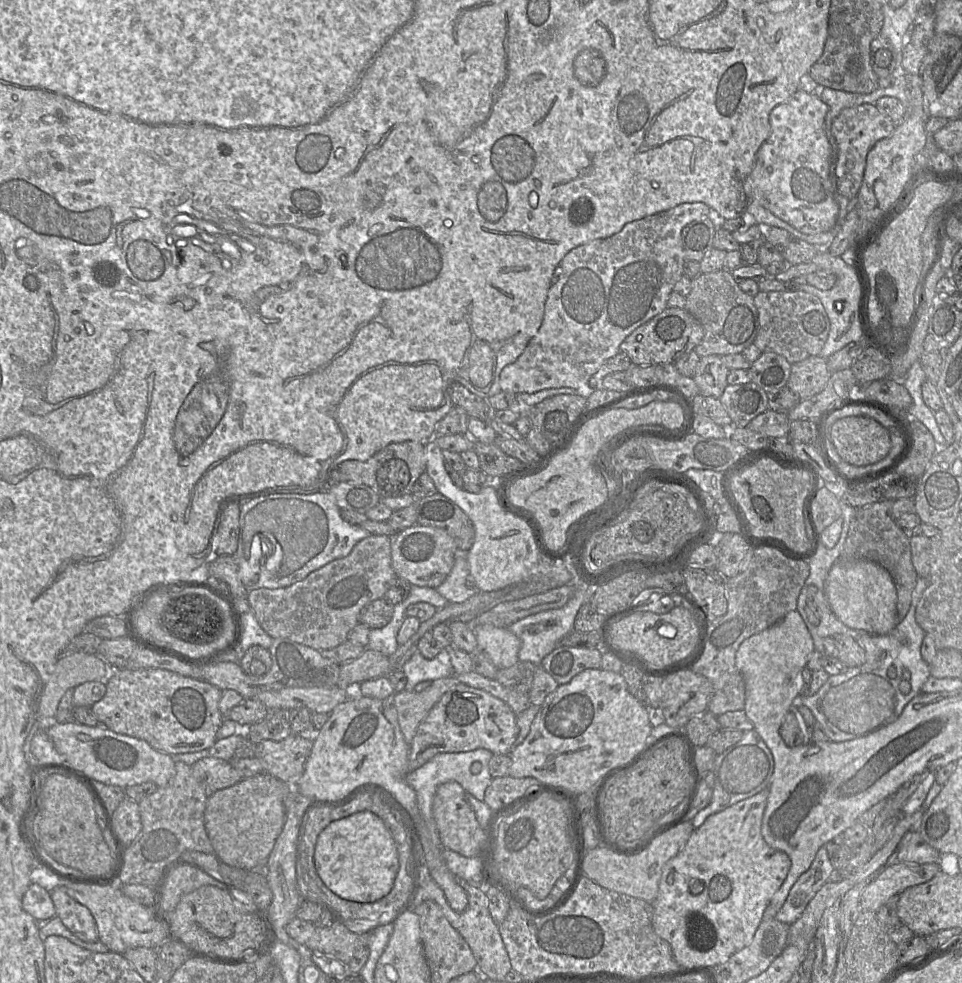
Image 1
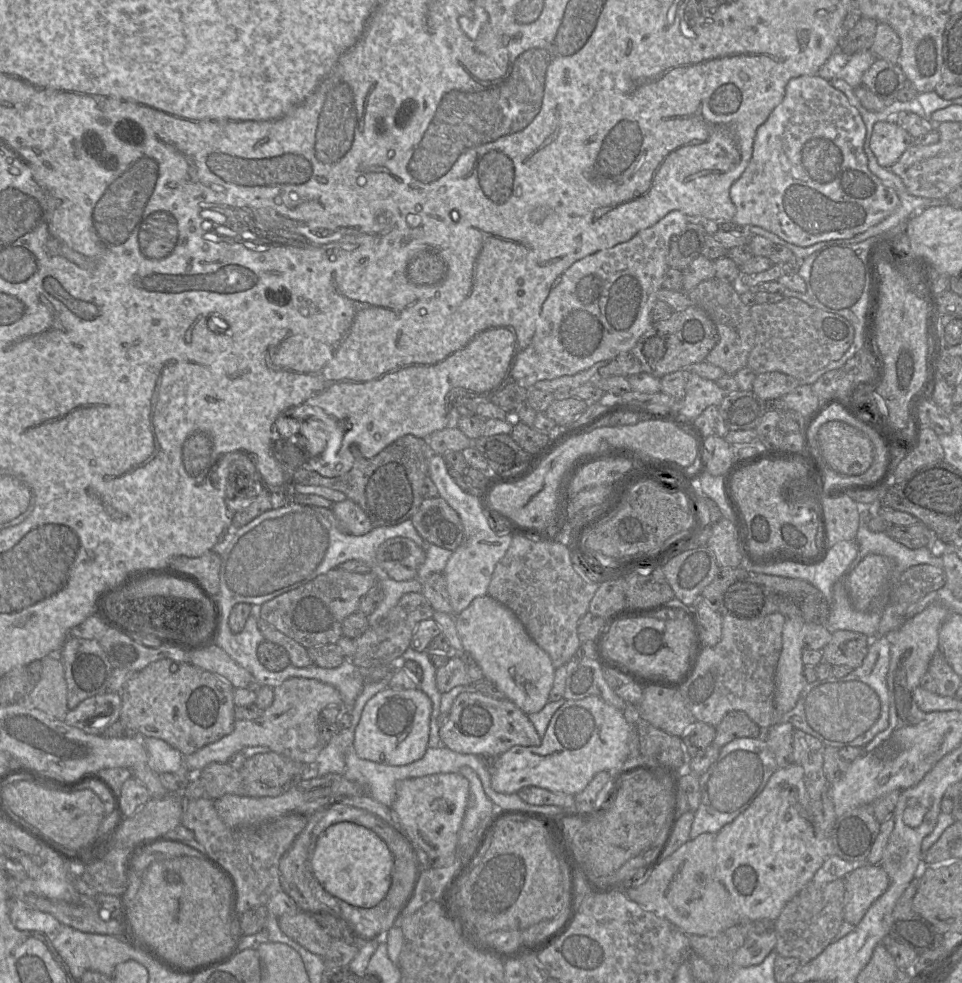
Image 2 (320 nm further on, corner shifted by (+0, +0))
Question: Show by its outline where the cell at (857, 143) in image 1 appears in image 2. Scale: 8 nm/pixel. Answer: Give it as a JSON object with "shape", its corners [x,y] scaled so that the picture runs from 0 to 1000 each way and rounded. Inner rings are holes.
{"shape":[[[928,121],[909,126],[903,148],[915,169],[925,171],[948,148],[950,140]]]}

